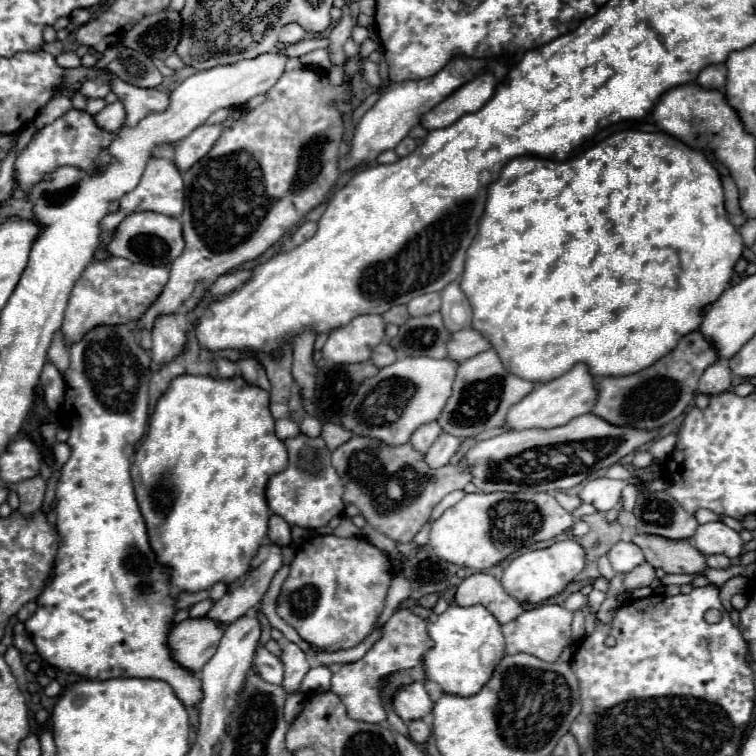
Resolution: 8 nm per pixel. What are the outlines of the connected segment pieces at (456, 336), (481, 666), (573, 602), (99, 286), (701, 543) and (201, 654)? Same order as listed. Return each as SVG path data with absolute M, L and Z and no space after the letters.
M472 328L450 334L446 344L448 358L454 362L468 360L470 356L476 356L478 352L484 352L486 348L490 348L490 344L486 344L486 340L482 340L482 336L478 336L478 332L474 332Z
M458 604L448 606L436 622L428 622L428 636L434 646L424 654L426 680L436 682L444 694L474 696L490 680L494 668L504 656L502 628L494 616L482 606L462 608Z
M574 592L574 594L570 594L570 596L566 598L566 602L564 602L564 606L566 606L570 612L584 608L584 604L586 604L586 596L584 596L582 592Z
M126 258L94 260L76 282L62 322L62 332L68 344L80 340L90 328L98 324L128 324L144 316L144 312L156 302L168 282L166 266L136 264Z
M710 522L698 526L698 532L694 534L694 546L710 556L710 554L724 554L728 558L738 558L742 554L742 538L738 532L728 528L722 522Z
M188 618L180 622L168 634L168 648L172 660L180 668L192 674L200 674L202 666L210 660L210 656L214 656L222 632L224 626L210 624L210 620L206 618Z

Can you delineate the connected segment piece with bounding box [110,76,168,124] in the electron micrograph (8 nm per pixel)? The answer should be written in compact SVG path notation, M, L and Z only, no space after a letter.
M112 76L110 78L110 90L118 96L118 100L124 104L126 110L126 124L138 124L146 112L162 112L166 108L166 92L154 88L138 88L132 84L126 84L124 80Z

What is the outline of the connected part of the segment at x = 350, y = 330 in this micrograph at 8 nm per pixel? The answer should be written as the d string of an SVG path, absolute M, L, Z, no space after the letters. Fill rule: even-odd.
M378 314L356 316L350 324L330 332L322 356L334 364L352 364L366 362L372 348L384 340L386 322Z

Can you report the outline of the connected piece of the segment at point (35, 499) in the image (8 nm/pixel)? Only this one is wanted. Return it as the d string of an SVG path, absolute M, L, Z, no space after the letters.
M40 474L34 476L34 478L18 482L16 484L16 492L20 496L20 508L18 508L18 512L22 512L24 516L34 514L42 506L44 490L46 490L46 480Z

